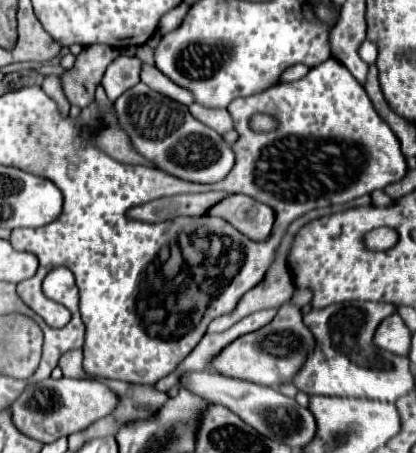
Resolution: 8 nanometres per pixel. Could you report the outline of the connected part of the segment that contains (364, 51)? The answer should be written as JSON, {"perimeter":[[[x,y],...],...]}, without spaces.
{"perimeter":[[[367,39],[360,45],[358,50],[359,56],[361,59],[366,62],[368,65],[372,65],[376,63],[378,56],[378,49],[376,44],[368,41]]]}

